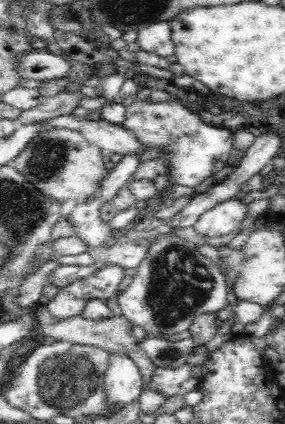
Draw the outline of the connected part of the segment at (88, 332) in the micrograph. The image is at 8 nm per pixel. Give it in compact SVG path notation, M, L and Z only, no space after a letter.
M37 303L32 308L37 321L37 329L35 335L40 339L54 339L55 341L69 341L69 343L80 343L100 347L108 351L110 355L127 355L135 361L135 365L139 368L139 373L142 377L142 382L150 384L150 377L156 367L154 363L146 356L146 353L139 349L139 345L135 343L135 337L130 331L132 324L126 320L126 317L110 317L110 319L102 319L102 321L94 321L83 318L81 315L58 320L54 318L49 312L46 305Z

